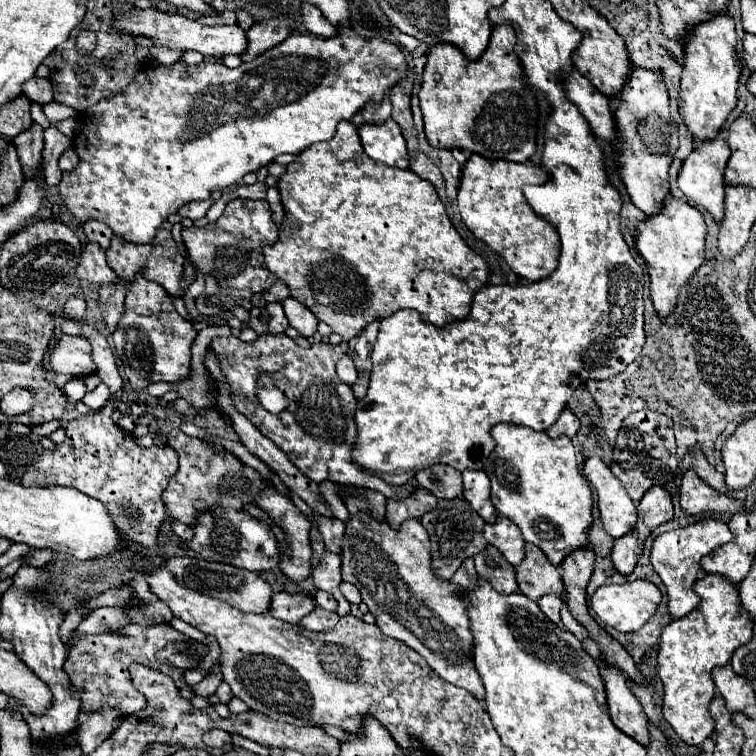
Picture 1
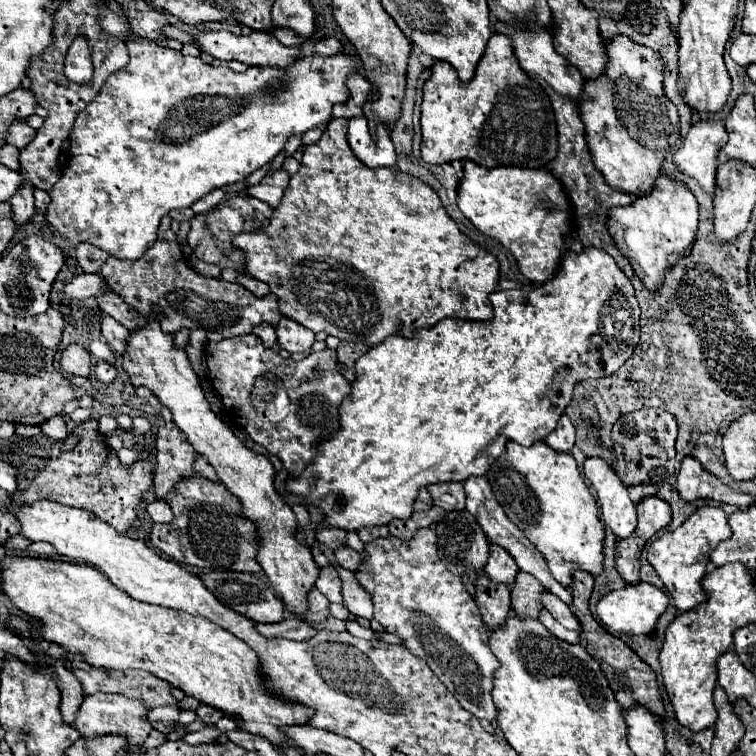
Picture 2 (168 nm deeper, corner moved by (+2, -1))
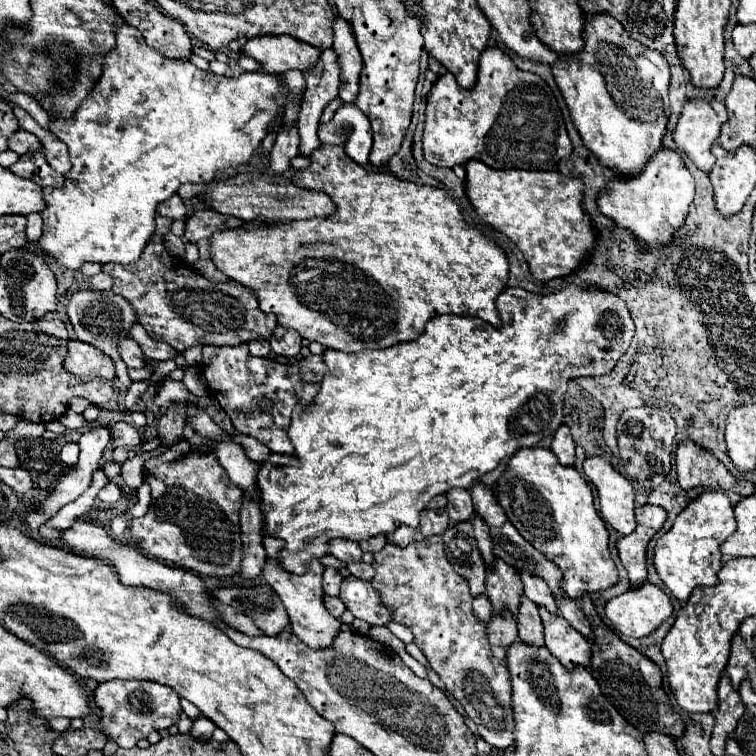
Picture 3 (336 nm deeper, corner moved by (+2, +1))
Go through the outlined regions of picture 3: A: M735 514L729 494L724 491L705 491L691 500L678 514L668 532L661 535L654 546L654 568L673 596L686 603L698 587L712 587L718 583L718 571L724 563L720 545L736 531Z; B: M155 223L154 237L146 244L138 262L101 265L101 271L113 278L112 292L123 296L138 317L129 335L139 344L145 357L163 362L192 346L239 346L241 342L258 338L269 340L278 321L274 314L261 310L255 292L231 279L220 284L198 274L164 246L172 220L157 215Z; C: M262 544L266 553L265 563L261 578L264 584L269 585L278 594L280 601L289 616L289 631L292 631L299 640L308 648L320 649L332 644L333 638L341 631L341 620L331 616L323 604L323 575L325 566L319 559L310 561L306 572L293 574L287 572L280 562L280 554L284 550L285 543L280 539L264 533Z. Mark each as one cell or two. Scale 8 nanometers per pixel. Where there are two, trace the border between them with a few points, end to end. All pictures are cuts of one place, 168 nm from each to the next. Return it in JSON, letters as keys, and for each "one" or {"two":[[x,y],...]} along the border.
{"A":"one","B":{"two":[[136,321],[154,338],[164,341],[177,351]]},"C":"one"}

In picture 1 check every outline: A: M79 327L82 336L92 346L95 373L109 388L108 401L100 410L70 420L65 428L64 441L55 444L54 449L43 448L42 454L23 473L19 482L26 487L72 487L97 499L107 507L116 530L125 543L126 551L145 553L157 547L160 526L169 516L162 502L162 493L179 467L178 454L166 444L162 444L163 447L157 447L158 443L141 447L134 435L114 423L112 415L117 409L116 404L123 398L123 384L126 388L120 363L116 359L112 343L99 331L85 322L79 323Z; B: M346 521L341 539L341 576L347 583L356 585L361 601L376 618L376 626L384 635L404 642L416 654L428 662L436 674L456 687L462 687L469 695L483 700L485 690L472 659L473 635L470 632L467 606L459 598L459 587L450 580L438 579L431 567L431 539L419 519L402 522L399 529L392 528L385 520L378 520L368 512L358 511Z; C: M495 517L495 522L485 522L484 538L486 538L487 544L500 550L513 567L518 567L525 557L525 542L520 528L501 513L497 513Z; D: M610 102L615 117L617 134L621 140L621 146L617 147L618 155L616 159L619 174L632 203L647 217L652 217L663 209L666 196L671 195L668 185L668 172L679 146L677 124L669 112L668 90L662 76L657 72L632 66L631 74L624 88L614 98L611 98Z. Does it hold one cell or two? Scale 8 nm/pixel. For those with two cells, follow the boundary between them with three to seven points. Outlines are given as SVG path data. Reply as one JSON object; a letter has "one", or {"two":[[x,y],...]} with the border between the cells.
{"A":"one","B":"one","C":"one","D":"one"}

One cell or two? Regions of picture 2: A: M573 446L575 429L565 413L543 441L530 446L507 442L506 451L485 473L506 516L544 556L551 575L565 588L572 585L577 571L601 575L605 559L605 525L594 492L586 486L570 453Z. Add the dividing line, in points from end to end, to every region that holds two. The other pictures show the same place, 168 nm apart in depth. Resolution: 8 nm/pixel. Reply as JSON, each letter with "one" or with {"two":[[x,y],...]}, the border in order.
{"A":{"two":[[543,441],[554,450],[569,453]]}}

